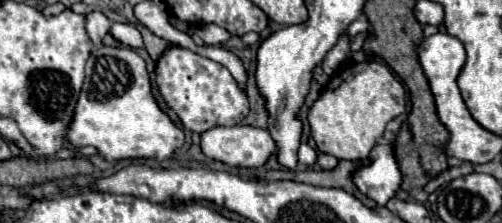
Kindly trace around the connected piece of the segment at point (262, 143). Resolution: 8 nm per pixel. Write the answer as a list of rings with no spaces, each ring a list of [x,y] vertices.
[[[214,126],[200,134],[202,152],[232,168],[258,168],[276,152],[266,130],[254,126]]]

